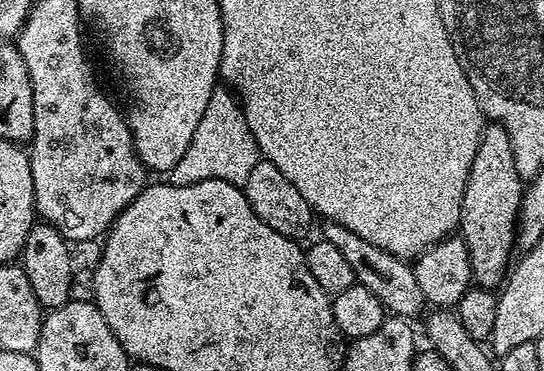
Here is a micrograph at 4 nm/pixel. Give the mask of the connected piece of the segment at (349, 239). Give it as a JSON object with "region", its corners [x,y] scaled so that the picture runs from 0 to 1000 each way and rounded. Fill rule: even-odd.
{"region":[[[597,598],[594,609],[594,652],[616,660],[627,682],[636,682],[636,704],[643,725],[651,725],[656,763],[680,779],[680,790],[688,790],[688,801],[702,811],[708,841],[752,865],[765,865],[765,857],[770,863],[781,846],[779,792],[776,776],[768,771],[768,747],[761,747],[756,706],[735,698],[724,682],[710,682],[710,671],[695,671],[695,660],[658,639],[658,628],[636,617],[632,606]]]}

